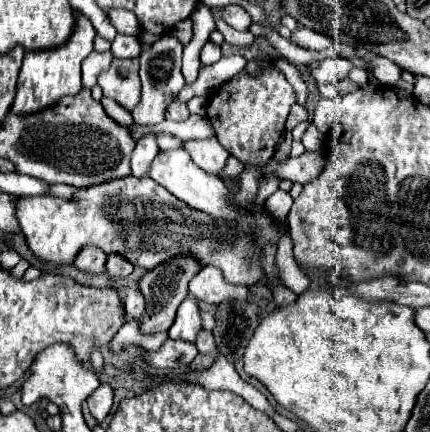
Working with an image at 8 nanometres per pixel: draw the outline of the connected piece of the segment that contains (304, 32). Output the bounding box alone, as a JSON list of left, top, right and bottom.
[293,28,333,52]

